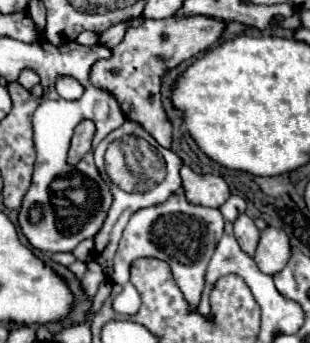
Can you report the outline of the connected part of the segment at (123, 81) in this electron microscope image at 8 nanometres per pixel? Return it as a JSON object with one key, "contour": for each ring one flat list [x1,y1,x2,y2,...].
{"contour":[[208,16,144,20,138,28,130,28,126,32,124,40,112,48,112,56,108,60,98,60,92,66,90,82,92,86,112,94,128,120,140,124,162,148,170,148,172,126,160,104,160,78,166,70,202,50,208,50,224,30,226,22]]}

